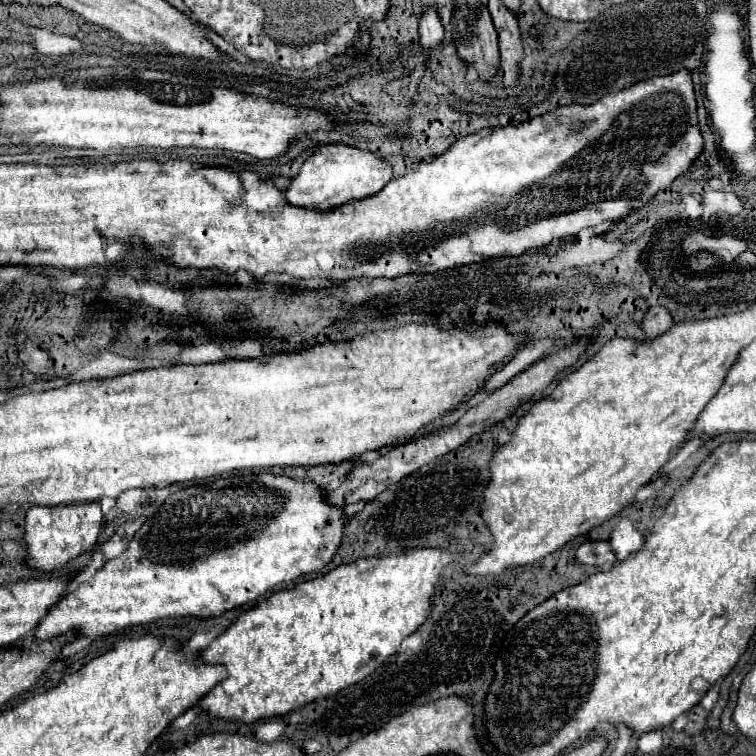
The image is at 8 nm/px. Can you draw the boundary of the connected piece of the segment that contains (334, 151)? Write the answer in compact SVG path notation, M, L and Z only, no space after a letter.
M327 144L319 146L299 168L299 174L285 188L285 200L301 208L331 210L347 204L349 200L361 200L371 194L377 194L391 180L391 168L383 164L373 152L345 146L345 144Z

